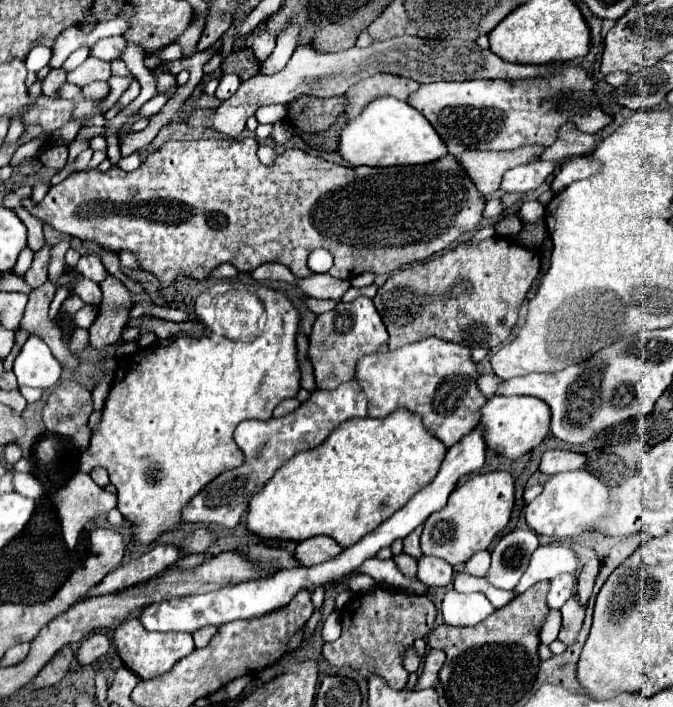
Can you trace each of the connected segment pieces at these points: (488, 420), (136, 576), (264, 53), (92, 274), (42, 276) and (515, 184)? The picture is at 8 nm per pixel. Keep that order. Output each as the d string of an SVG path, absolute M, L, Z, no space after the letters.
M497 395L487 401L481 409L481 425L485 427L487 447L507 459L519 459L521 455L535 449L549 435L551 411L543 399L531 395Z
M155 545L149 553L141 555L139 559L117 567L111 571L87 597L107 595L115 591L123 591L127 587L135 587L137 583L143 583L145 579L153 579L163 569L171 567L179 559L179 547L175 545Z
M265 30L260 35L257 35L252 46L253 53L260 62L265 61L272 53L276 45L276 37L274 34Z
M91 253L81 255L81 259L79 259L79 263L77 263L77 269L79 269L79 273L81 273L83 277L87 277L87 279L91 279L91 281L103 281L103 279L109 275L109 273L105 271L101 259L99 259L97 255L91 255Z
M45 245L39 253L35 253L31 269L23 277L31 289L37 289L41 287L41 283L47 281L47 265L49 265L49 245Z
M539 159L535 163L515 167L515 169L505 173L499 191L503 191L503 193L535 191L547 179L547 175L551 175L557 167L559 167L559 163L541 163Z

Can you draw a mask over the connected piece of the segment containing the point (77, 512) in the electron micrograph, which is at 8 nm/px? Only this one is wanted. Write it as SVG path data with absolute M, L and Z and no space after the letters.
M77 472L54 496L53 502L61 513L63 539L69 549L75 547L81 529L95 517L109 513L117 505L117 497L103 491L89 474Z

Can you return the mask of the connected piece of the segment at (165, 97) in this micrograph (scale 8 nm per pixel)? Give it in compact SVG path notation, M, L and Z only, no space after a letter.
M157 93L155 97L151 98L139 110L139 117L150 118L152 115L157 114L166 102L171 98L171 94Z

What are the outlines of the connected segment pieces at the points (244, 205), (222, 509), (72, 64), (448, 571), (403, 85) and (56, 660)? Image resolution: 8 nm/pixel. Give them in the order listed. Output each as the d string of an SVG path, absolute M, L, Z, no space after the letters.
M253 137L239 139L239 141L237 139L221 139L221 141L215 141L215 139L209 139L209 141L169 141L159 151L153 151L147 157L147 161L135 173L125 173L119 167L111 167L105 173L99 171L99 169L77 171L71 177L67 177L63 183L53 185L43 201L33 203L31 199L23 199L23 207L31 215L35 215L39 221L51 225L55 231L67 233L67 235L77 237L77 239L95 241L101 247L117 251L117 253L123 251L123 249L133 251L137 255L139 263L161 281L161 287L173 285L173 281L179 275L203 281L221 263L231 263L239 271L253 271L255 267L259 267L263 263L275 261L275 263L283 263L285 267L289 267L295 277L309 277L313 271L307 267L307 257L315 249L327 249L333 255L335 261L333 261L333 267L327 273L331 277L335 277L335 279L353 279L353 277L357 277L361 273L393 273L393 271L401 269L407 263L423 261L423 259L431 257L433 253L443 251L453 241L457 241L463 233L469 233L471 229L475 229L475 225L483 217L481 215L483 213L483 195L479 195L479 191L475 191L475 185L471 183L471 179L467 179L467 175L463 175L463 169L457 165L457 161L451 155L447 155L447 157L443 157L439 161L427 163L427 165L373 169L373 167L343 167L343 165L329 163L329 161L325 161L321 157L309 155L309 153L305 153L301 149L287 149L285 153L279 155L279 159L275 161L275 165L267 167L267 165L263 165L259 161L257 149L259 149L259 143Z
M353 379L341 383L333 391L319 391L319 389L313 391L311 397L299 405L299 409L295 409L285 417L239 423L239 427L235 429L235 441L243 451L245 457L243 465L227 473L221 473L199 495L195 495L195 499L191 499L191 503L183 509L183 521L203 525L213 523L227 529L235 527L247 509L249 499L263 489L263 485L273 477L273 473L281 465L285 465L293 455L321 445L329 437L329 433L337 429L343 421L365 415L367 415L367 397L363 397L359 383Z
M81 47L81 49L73 51L73 53L67 57L67 61L63 63L61 69L63 69L65 73L69 73L69 71L73 71L75 67L79 67L87 57L89 57L89 49L87 49L87 47Z
M421 557L419 559L419 571L417 577L427 585L427 587L443 587L451 581L453 569L445 559L439 557Z
M377 73L373 77L367 77L367 79L355 83L355 87L351 87L347 91L349 105L345 107L345 115L349 119L355 119L365 109L365 105L369 105L373 99L385 97L385 95L407 101L407 97L413 91L417 91L417 87L419 87L419 83L415 83L411 79L403 79L403 77L389 75L389 73Z
M67 645L63 647L41 671L39 675L33 679L33 687L35 689L43 689L43 687L49 687L49 685L55 685L59 683L71 669L71 663L75 659L75 651Z

